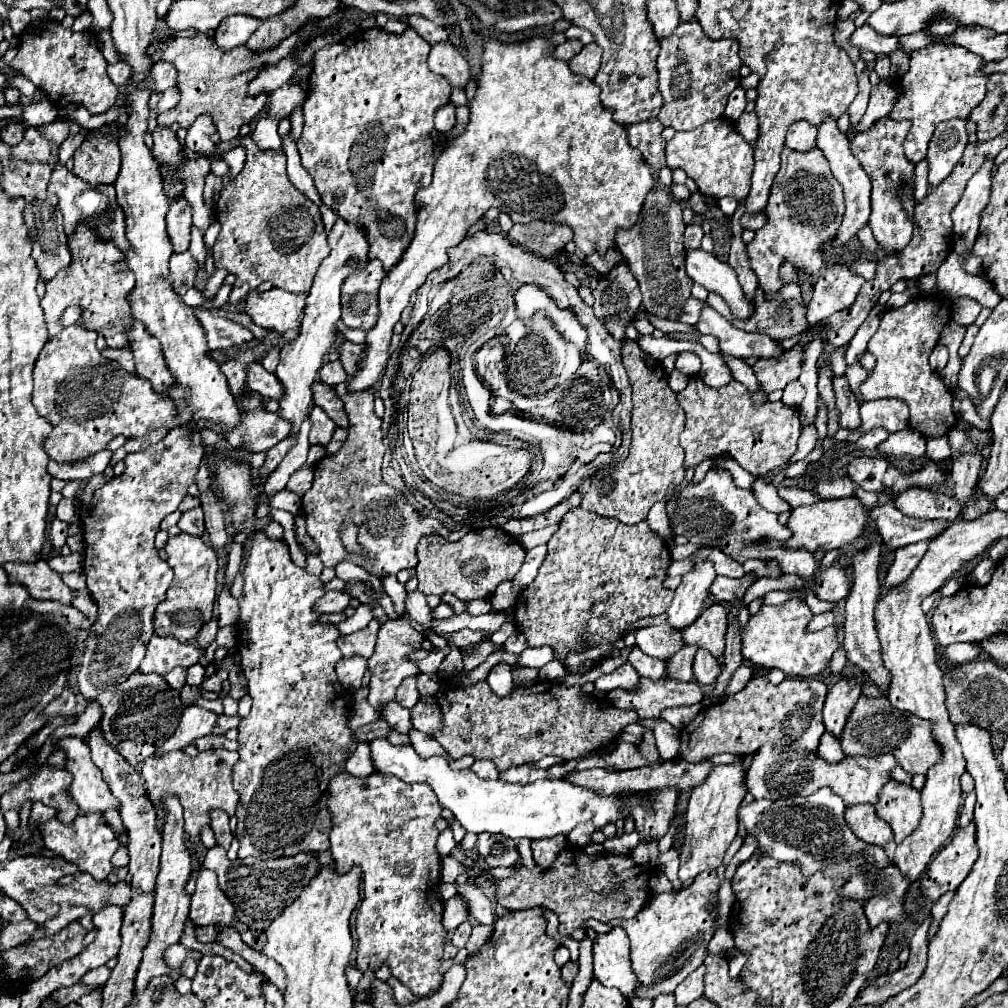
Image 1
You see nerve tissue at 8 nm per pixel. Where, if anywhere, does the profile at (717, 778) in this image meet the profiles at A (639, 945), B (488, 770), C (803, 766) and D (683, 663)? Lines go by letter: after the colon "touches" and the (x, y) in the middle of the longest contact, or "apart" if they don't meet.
A: touches (698, 874)
B: apart
C: touches (745, 781)
D: apart

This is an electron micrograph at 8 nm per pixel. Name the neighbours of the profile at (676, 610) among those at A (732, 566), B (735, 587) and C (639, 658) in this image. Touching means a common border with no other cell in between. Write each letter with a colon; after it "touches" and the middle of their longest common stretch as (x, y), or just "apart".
A: touches (712, 562)
B: touches (709, 586)
C: apart

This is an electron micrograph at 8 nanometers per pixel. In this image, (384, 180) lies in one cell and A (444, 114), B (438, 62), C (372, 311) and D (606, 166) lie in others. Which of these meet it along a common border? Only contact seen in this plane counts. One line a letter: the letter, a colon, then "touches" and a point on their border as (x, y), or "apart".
A: touches (433, 121)
B: touches (437, 72)
C: touches (380, 262)
D: touches (415, 206)

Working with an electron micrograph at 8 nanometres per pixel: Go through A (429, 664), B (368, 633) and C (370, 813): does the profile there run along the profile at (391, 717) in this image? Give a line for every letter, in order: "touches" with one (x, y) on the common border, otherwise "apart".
A: apart
B: apart
C: apart

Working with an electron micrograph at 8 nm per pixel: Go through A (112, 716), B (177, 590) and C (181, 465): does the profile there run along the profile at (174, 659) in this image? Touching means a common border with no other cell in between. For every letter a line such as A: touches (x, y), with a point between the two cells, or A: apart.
A: touches (150, 673)
B: touches (174, 638)
C: touches (145, 651)

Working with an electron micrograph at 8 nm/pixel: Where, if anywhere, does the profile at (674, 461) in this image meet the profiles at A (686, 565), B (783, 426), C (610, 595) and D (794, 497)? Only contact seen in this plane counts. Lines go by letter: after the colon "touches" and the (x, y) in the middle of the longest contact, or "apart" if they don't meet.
A: apart
B: touches (682, 431)
C: touches (611, 517)
D: apart

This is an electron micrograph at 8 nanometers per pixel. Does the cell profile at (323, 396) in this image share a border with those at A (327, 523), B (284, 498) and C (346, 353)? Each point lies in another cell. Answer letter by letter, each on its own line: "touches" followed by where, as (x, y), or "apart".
A: touches (343, 406)
B: apart
C: apart

